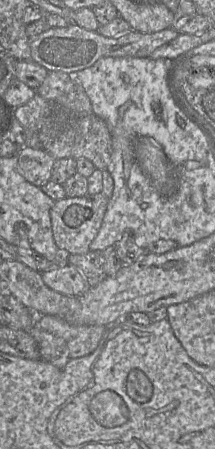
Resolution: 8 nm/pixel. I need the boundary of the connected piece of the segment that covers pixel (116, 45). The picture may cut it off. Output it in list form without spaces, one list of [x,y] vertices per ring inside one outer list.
[[[75,23],[66,27],[49,28],[35,38],[30,38],[31,60],[48,71],[60,71],[67,74],[91,67],[102,57],[150,57],[157,48],[178,37],[172,27],[154,33],[140,33],[134,30],[113,38],[100,35],[97,31],[85,30]]]

